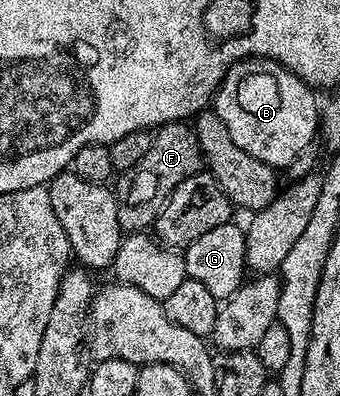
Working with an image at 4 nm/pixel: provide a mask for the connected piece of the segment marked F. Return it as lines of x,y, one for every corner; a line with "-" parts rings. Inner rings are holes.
186,120
170,121
167,125
158,126
149,143
149,151
139,160
137,167
129,167
118,174
113,185
115,202
119,205
117,219
124,234
150,230
157,215
165,207
169,195
173,195
173,191
178,185
185,183
189,175
200,172
204,165
197,135

